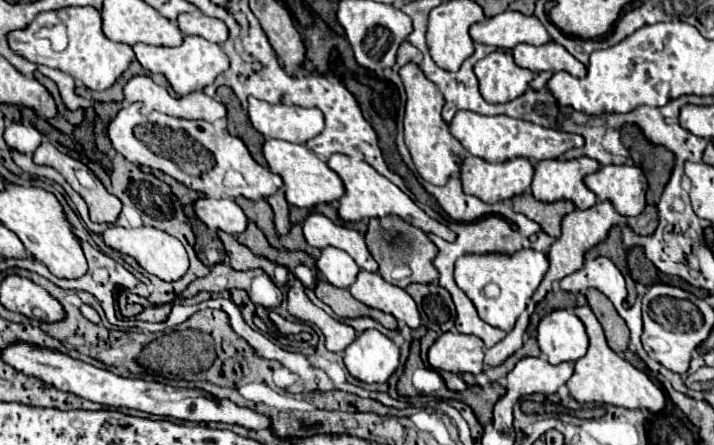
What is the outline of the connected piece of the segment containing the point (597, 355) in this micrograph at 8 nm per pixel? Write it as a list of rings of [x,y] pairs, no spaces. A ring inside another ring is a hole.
[[[584,305],[584,307],[576,307],[574,313],[588,331],[590,347],[588,347],[588,353],[574,363],[574,373],[566,383],[566,387],[570,389],[570,395],[580,403],[594,401],[594,403],[610,403],[610,405],[618,405],[618,407],[626,407],[626,409],[644,407],[654,413],[662,411],[664,403],[666,403],[666,395],[662,393],[662,389],[656,387],[646,373],[632,367],[626,359],[622,359],[618,353],[614,353],[608,347],[608,343],[604,339],[604,331],[602,331],[598,319],[594,317],[592,309]]]

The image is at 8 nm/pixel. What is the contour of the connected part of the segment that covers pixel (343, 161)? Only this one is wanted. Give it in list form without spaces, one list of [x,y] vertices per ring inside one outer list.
[[[336,153],[336,155],[332,155],[328,159],[328,167],[338,173],[338,177],[342,179],[344,189],[346,189],[344,195],[340,197],[340,201],[338,201],[338,215],[340,215],[340,219],[344,219],[344,221],[362,221],[362,219],[370,219],[370,217],[398,215],[406,223],[422,229],[424,233],[434,233],[434,235],[438,235],[438,237],[442,237],[446,241],[454,241],[456,235],[446,225],[442,225],[436,219],[428,217],[406,193],[402,193],[390,179],[386,179],[384,175],[380,175],[368,163],[354,161],[354,159],[346,157],[346,155]]]

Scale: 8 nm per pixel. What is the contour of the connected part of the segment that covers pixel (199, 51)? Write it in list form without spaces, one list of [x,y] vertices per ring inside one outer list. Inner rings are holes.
[[[184,35],[182,39],[184,41],[180,47],[154,47],[146,43],[136,43],[132,49],[144,69],[152,73],[162,73],[178,95],[188,95],[192,91],[204,89],[216,79],[220,71],[228,69],[228,55],[218,43],[210,43],[198,35]]]

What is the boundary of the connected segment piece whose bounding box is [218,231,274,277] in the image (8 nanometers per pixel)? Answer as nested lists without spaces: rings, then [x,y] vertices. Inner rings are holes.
[[[218,231],[218,237],[220,237],[220,241],[224,243],[224,249],[226,249],[232,269],[238,269],[238,271],[246,271],[246,269],[264,269],[264,271],[272,277],[274,263],[272,263],[270,259],[254,255],[246,245],[238,243],[236,237],[232,237],[232,235],[224,233],[224,231]]]

